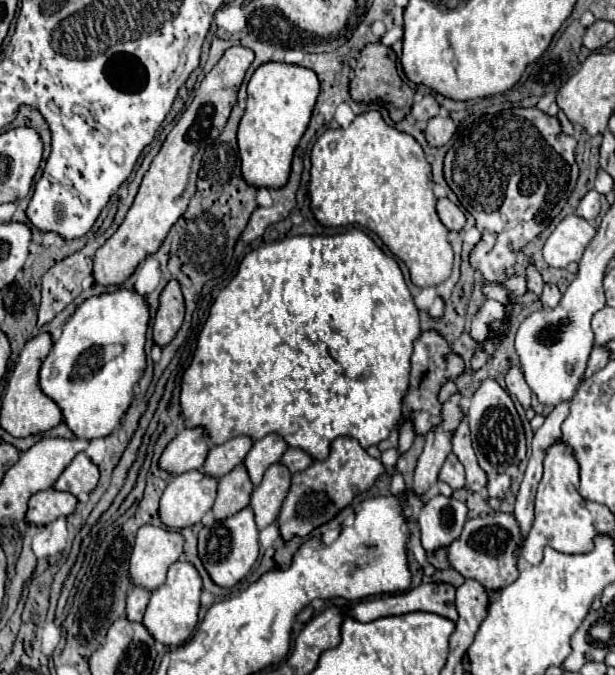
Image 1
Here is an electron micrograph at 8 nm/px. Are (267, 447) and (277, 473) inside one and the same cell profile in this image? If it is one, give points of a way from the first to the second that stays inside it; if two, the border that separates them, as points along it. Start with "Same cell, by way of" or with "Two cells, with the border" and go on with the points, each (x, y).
Two cells, with the border (254, 486), (261, 484), (265, 471), (267, 471), (267, 469), (271, 465), (273, 465), (273, 463), (281, 462)

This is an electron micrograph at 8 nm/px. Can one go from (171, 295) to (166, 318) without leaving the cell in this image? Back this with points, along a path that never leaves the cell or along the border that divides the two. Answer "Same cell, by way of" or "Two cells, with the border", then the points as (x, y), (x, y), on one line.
Same cell, by way of (166, 306)

